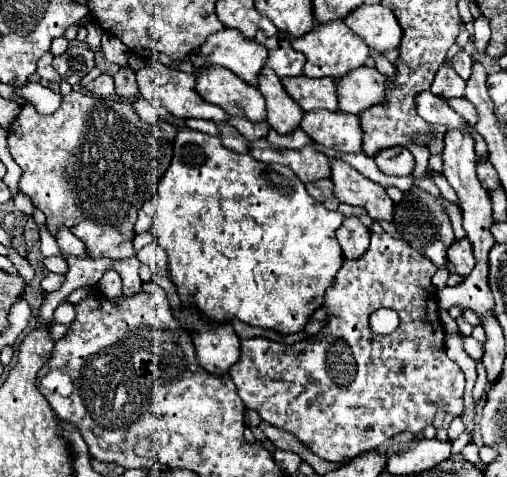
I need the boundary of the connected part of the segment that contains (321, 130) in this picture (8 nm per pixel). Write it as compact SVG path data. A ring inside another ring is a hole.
M312 109L304 111L300 129L318 145L340 153L362 153L358 115L344 111Z

